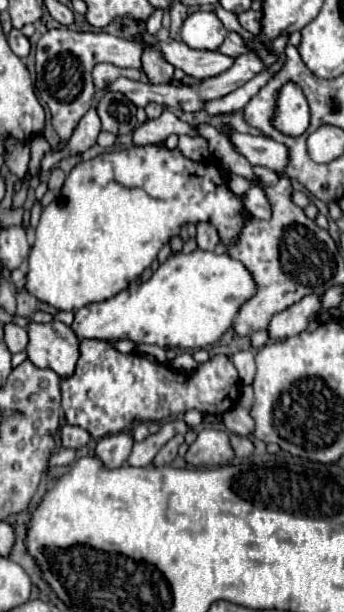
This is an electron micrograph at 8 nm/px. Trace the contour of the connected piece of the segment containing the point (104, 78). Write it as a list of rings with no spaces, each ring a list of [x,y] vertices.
[[[97,63],[95,69],[93,69],[93,83],[95,83],[97,89],[105,89],[109,83],[113,83],[119,77],[139,81],[141,71],[139,69],[121,69],[121,67],[115,67],[111,63]]]

